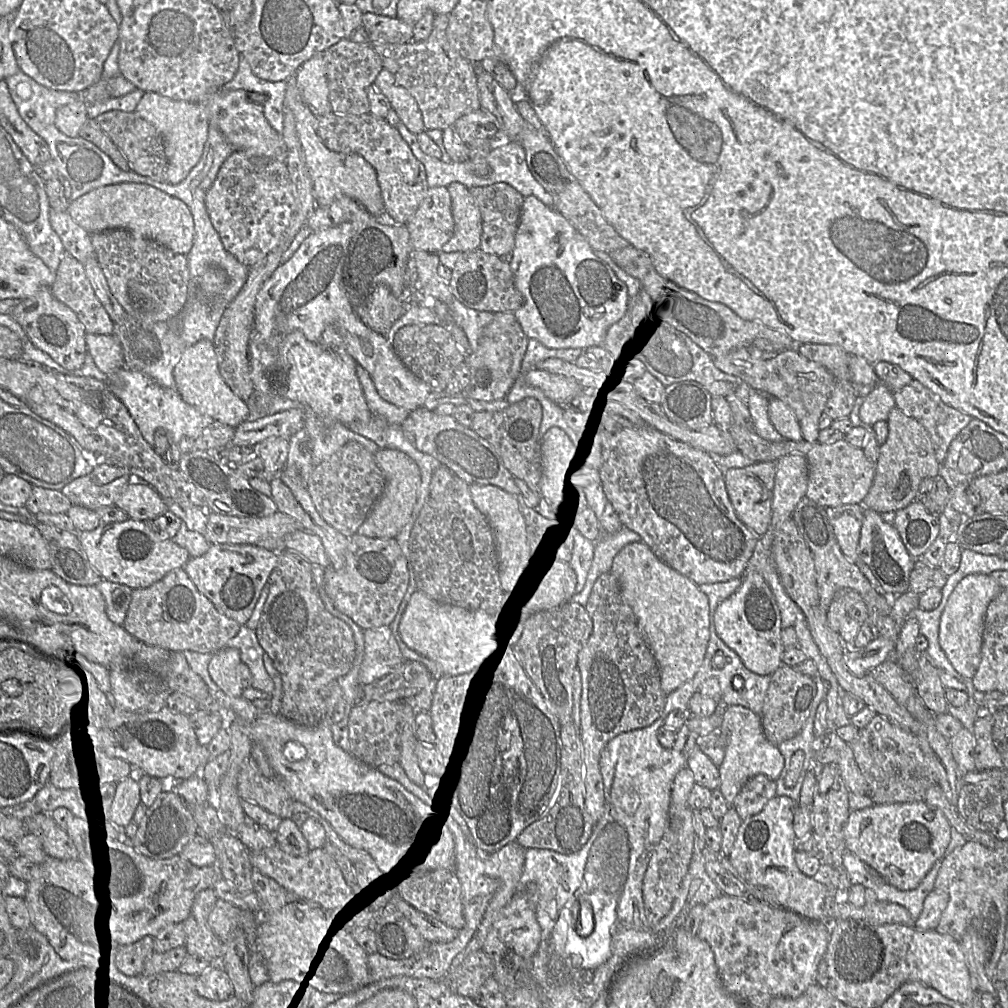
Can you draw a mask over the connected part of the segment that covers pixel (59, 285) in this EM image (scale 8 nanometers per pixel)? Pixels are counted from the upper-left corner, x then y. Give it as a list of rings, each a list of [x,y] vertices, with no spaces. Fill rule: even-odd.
[[[67,251],[55,272],[55,281],[50,291],[77,315],[87,334],[113,333],[114,323],[95,295],[85,274],[84,265]]]

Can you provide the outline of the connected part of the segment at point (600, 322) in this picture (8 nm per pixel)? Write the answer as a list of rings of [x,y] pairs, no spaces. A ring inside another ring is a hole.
[[[535,196],[524,197],[520,221],[515,236],[515,245],[512,251],[511,270],[514,275],[515,286],[522,297],[521,306],[514,312],[527,337],[534,338],[544,346],[552,349],[579,348],[585,349],[590,346],[602,346],[607,330],[618,322],[627,311],[627,304],[630,298],[627,286],[615,275],[613,270],[603,260],[594,254],[594,249],[578,233],[578,231],[554,208],[546,206]]]

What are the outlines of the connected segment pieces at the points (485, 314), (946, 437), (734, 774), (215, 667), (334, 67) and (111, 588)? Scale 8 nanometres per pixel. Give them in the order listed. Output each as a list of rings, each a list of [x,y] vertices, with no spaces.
[[[456,299],[448,307],[450,321],[462,328],[470,343],[471,352],[475,351],[484,328],[493,320],[495,313],[466,307]]]
[[[915,379],[902,389],[893,392],[893,396],[896,407],[906,415],[916,419],[927,430],[933,445],[936,460],[941,464],[946,458],[950,443],[968,425],[972,417],[946,405],[938,395],[934,394]]]
[[[740,705],[723,708],[723,721],[720,731],[726,736],[723,762],[718,766],[720,773],[719,790],[731,805],[743,785],[752,777],[763,774],[776,781],[785,765],[785,759],[777,745],[772,744],[764,735],[760,716]]]
[[[225,647],[212,654],[208,670],[211,678],[227,695],[241,697],[244,688],[238,675],[238,665],[242,662],[236,648]]]
[[[343,38],[323,53],[332,112],[340,115],[369,114],[368,88],[383,69],[382,60],[372,44],[357,43]]]
[[[102,579],[95,585],[102,593],[108,618],[115,624],[123,626],[132,599],[133,589],[124,584],[119,584]]]

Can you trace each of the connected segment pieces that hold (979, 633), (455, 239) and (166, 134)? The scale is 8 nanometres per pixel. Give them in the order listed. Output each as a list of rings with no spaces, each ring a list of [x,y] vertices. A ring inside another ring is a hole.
[[[970,574],[957,584],[949,596],[940,618],[939,643],[954,669],[964,677],[972,678],[979,667],[986,611],[1004,588],[990,575]]]
[[[461,183],[448,187],[452,202],[454,234],[442,252],[470,252],[478,249],[482,237],[482,216],[469,189]]]
[[[145,92],[134,112],[161,134],[167,158],[166,181],[180,183],[198,163],[208,137],[209,121],[202,106],[200,103],[172,100],[154,92]]]

